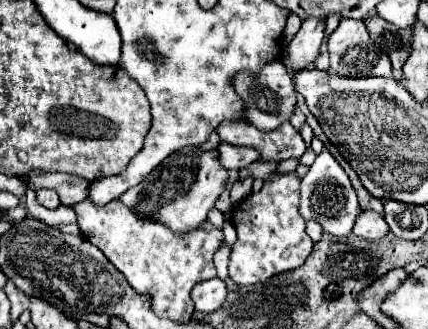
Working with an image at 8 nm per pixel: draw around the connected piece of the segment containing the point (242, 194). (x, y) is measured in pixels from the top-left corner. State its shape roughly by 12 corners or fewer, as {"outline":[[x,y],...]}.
{"outline":[[254,179],[238,180],[230,190],[233,206],[252,192]]}

